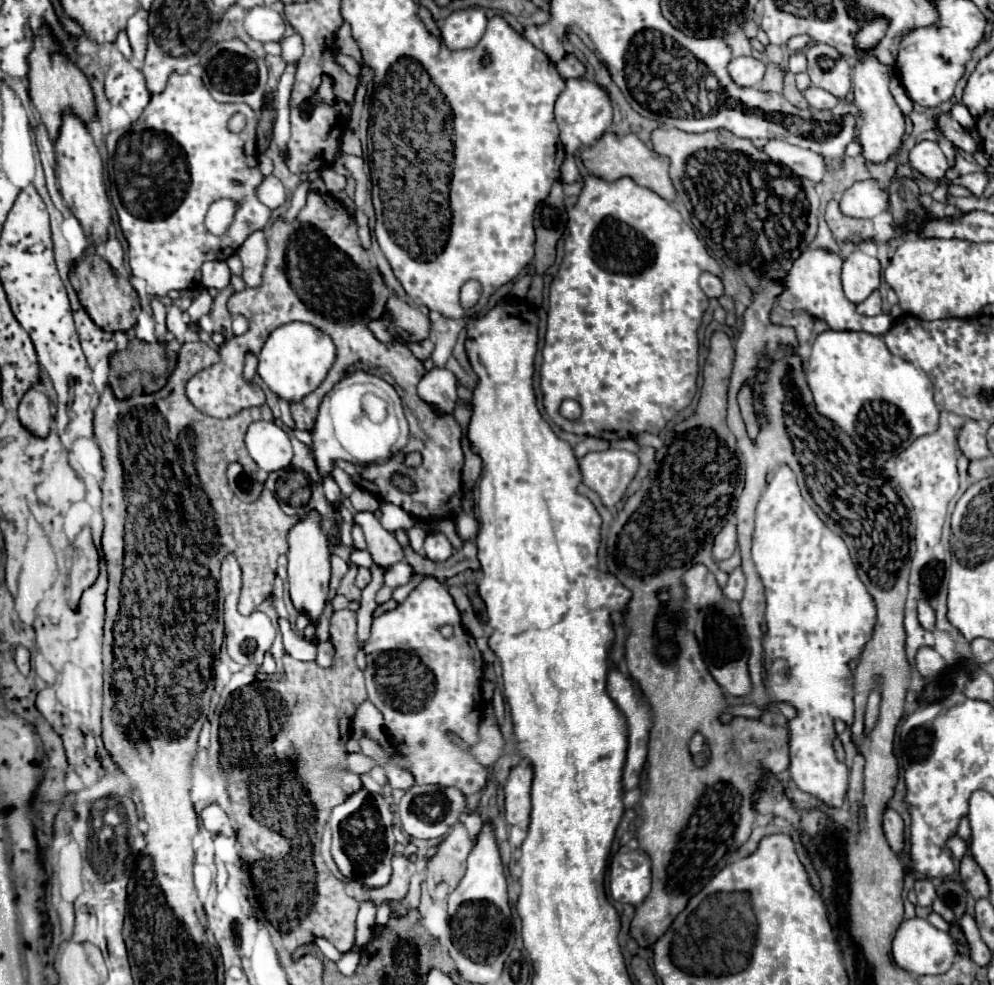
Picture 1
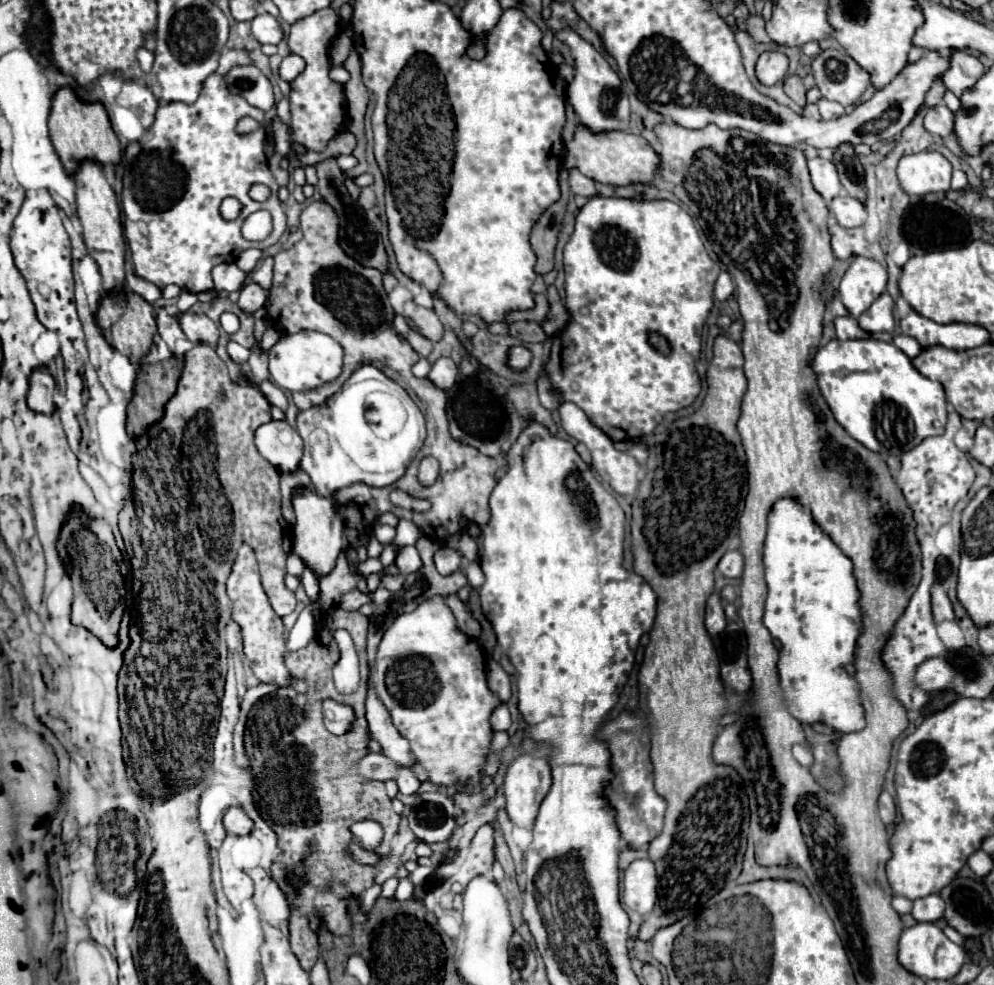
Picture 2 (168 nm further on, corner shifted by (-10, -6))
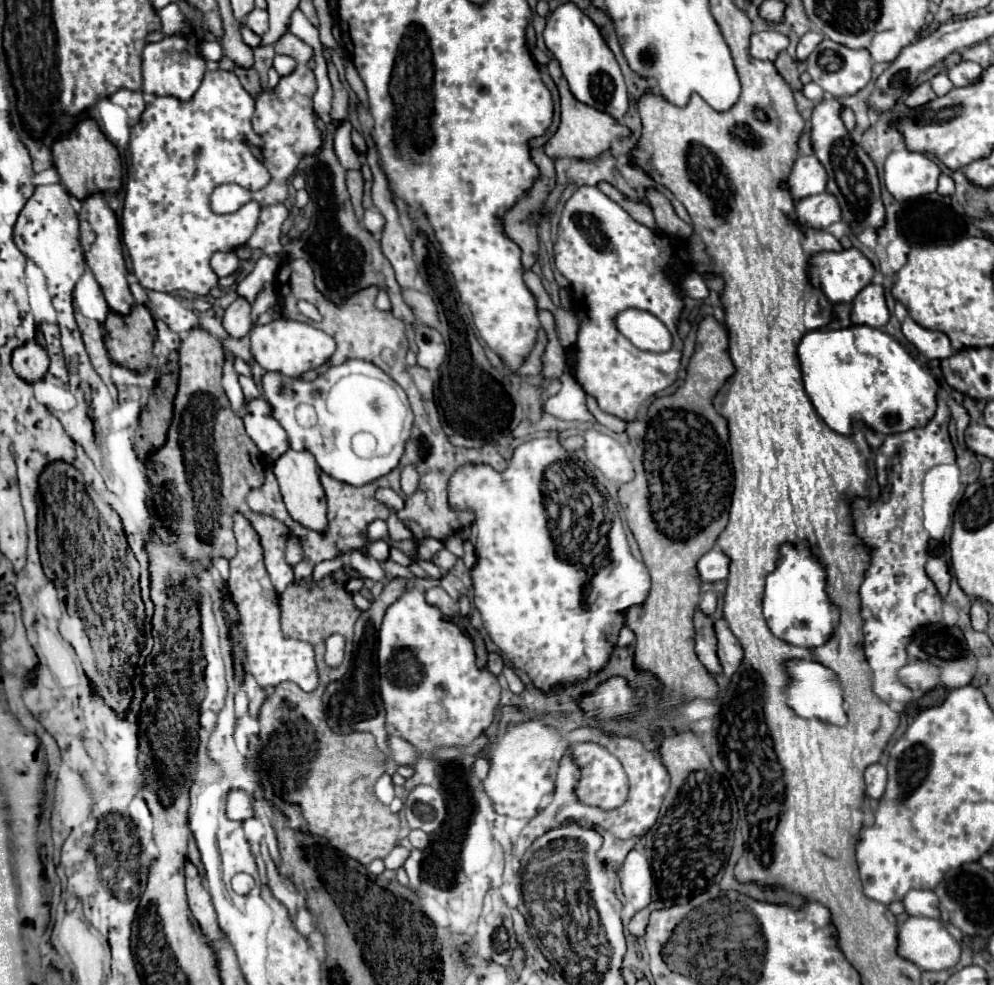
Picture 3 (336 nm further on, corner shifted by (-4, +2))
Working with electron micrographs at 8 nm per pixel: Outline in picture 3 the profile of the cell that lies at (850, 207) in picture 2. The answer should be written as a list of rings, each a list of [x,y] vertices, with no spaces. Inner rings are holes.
[[[828,191],[800,199],[796,203],[796,215],[802,225],[816,227],[816,229],[828,229],[832,223],[842,219],[838,199]]]

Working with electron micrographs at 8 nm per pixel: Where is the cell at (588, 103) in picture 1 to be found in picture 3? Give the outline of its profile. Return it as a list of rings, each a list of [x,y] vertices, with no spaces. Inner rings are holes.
[[[572,3],[560,5],[546,19],[548,19],[546,29],[544,29],[546,47],[560,61],[562,73],[568,79],[572,95],[578,101],[582,101],[598,111],[604,111],[620,121],[624,117],[624,113],[628,111],[626,83],[622,79],[620,67],[618,67],[612,51],[608,49],[606,41],[600,35],[598,27]]]

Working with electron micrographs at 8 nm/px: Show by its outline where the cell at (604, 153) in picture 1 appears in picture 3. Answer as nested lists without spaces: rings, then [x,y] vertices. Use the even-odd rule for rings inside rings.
[[[552,59],[548,63],[548,73],[552,75],[558,91],[560,91],[560,103],[562,103],[562,123],[558,127],[558,131],[554,133],[554,137],[546,143],[546,155],[556,159],[556,157],[570,157],[570,159],[592,159],[592,157],[600,157],[602,153],[610,151],[610,143],[612,141],[622,141],[626,137],[632,135],[632,131],[618,123],[616,119],[612,119],[610,115],[594,109],[594,107],[586,107],[584,103],[578,103],[568,89],[566,77],[562,75],[560,63],[556,59]]]

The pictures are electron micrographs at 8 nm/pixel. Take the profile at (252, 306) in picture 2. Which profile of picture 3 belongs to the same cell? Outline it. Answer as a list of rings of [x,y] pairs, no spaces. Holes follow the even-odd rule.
[[[236,297],[236,301],[226,309],[222,323],[234,339],[244,337],[252,329],[252,303],[244,297]]]

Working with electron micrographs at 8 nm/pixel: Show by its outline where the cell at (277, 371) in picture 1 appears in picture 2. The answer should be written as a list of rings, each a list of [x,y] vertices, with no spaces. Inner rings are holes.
[[[300,331],[294,335],[282,335],[278,343],[268,351],[270,379],[288,391],[308,391],[316,389],[342,373],[342,347],[332,337],[318,331]]]

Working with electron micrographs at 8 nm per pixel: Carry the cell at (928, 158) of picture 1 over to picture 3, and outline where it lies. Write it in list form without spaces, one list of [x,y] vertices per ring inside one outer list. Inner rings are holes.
[[[906,147],[896,149],[888,155],[884,165],[886,189],[898,201],[916,199],[936,191],[940,167],[924,153],[908,151]]]

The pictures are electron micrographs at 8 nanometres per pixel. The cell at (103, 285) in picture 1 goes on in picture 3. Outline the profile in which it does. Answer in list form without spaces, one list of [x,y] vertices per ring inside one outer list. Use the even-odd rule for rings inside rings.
[[[132,305],[128,315],[110,311],[104,321],[104,341],[110,357],[128,369],[146,371],[152,357],[156,327],[144,305]]]

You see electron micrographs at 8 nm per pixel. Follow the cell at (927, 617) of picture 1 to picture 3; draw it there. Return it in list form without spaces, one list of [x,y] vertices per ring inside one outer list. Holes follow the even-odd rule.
[[[932,557],[926,563],[926,573],[934,581],[938,593],[944,599],[946,593],[948,593],[948,587],[950,587],[950,571],[948,571],[948,565],[940,557]]]

